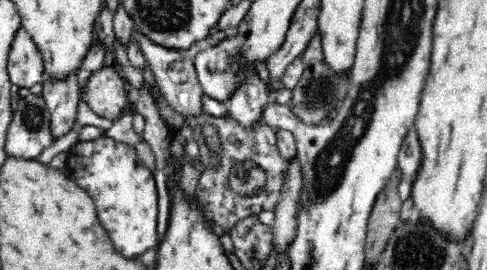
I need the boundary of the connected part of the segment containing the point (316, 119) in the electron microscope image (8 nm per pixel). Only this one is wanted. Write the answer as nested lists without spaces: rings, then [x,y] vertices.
[[[323,35],[315,36],[301,54],[303,59],[304,73],[292,88],[292,99],[288,103],[290,111],[303,124],[324,124],[335,114],[335,108],[341,106],[349,94],[349,84],[352,82],[352,67],[337,73],[331,69],[331,65],[325,61],[325,51],[323,46]]]

